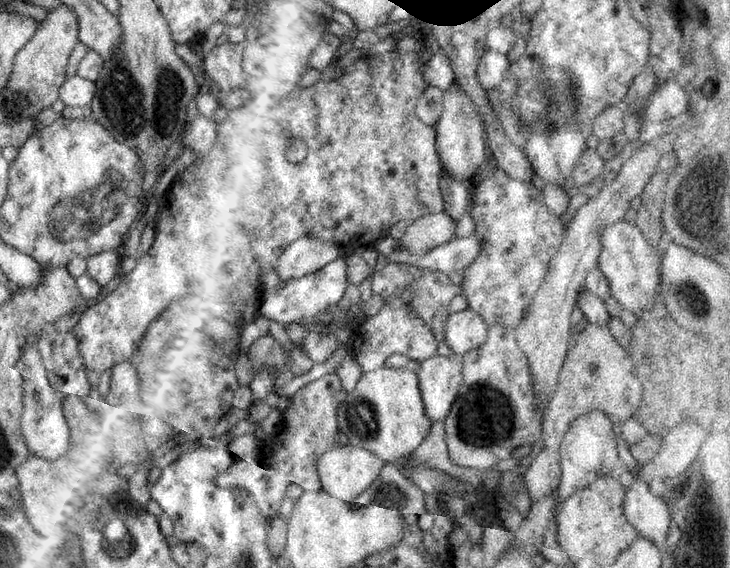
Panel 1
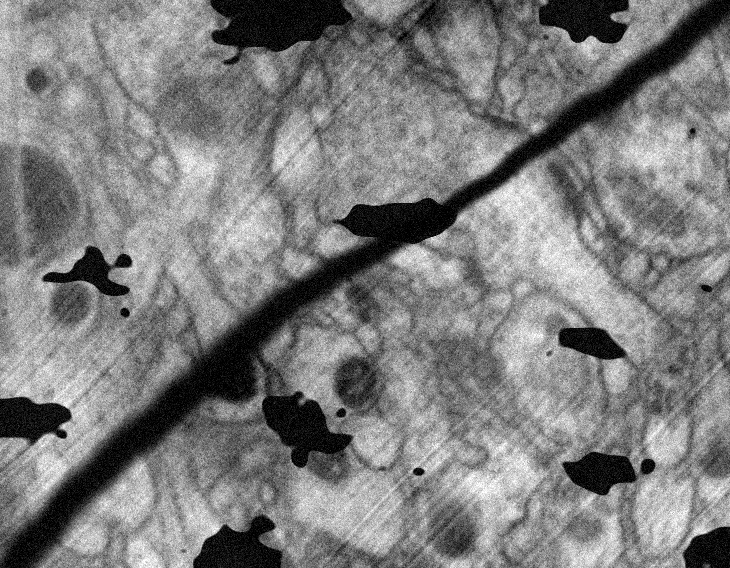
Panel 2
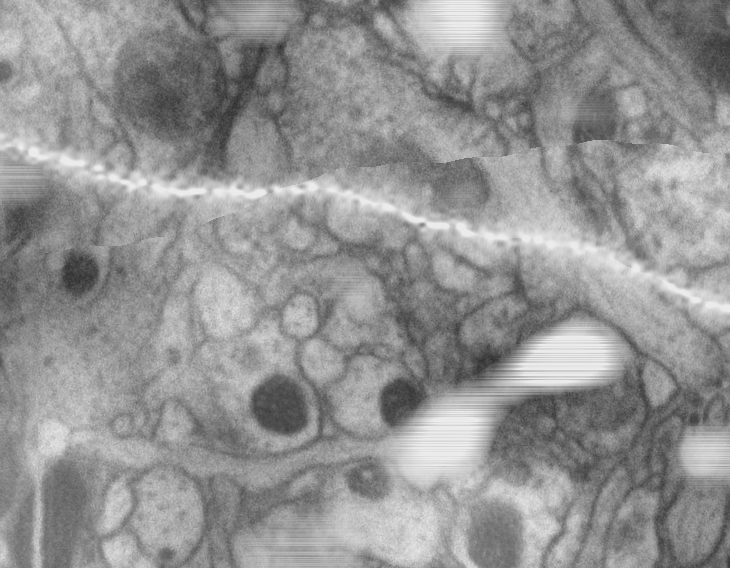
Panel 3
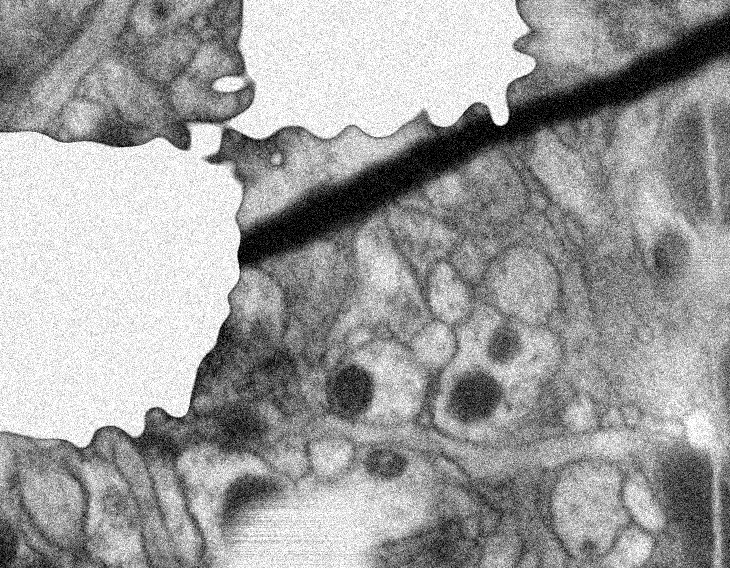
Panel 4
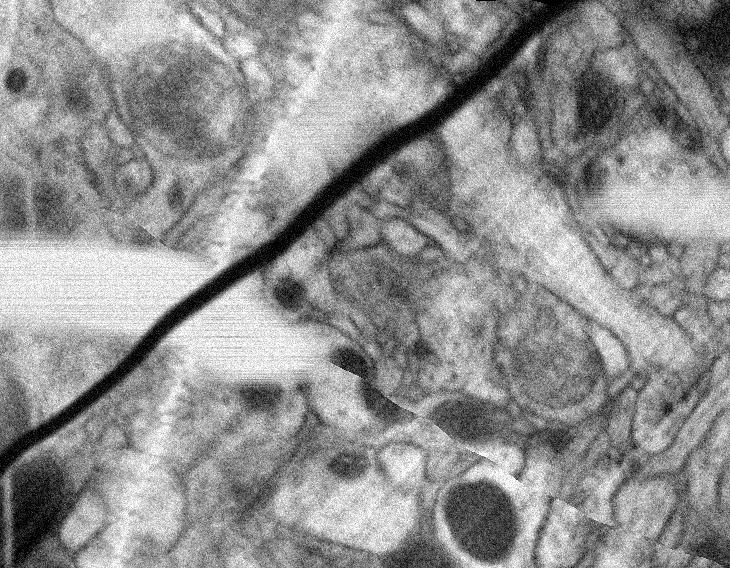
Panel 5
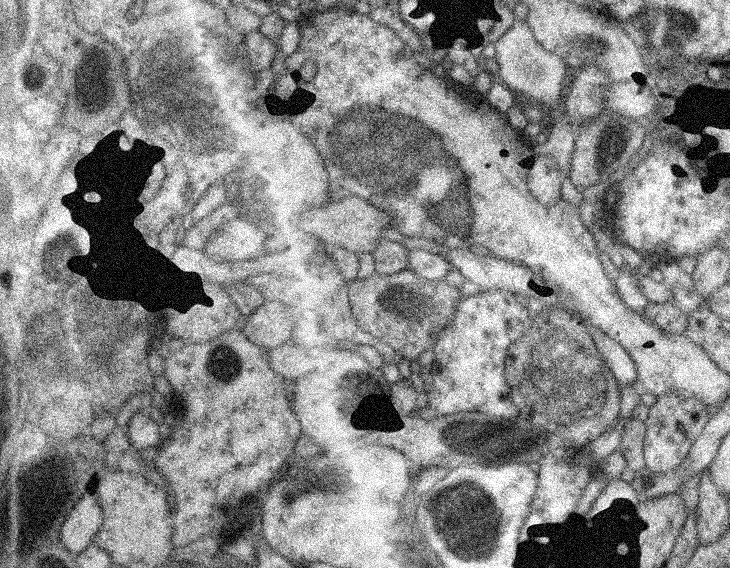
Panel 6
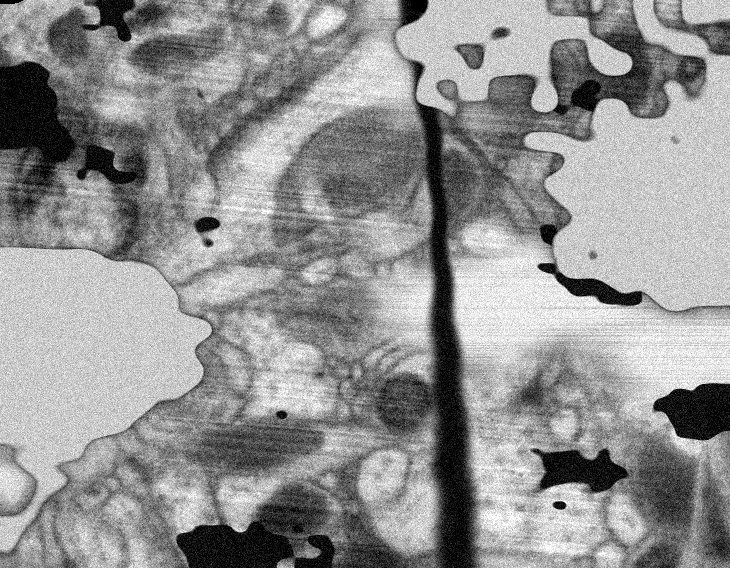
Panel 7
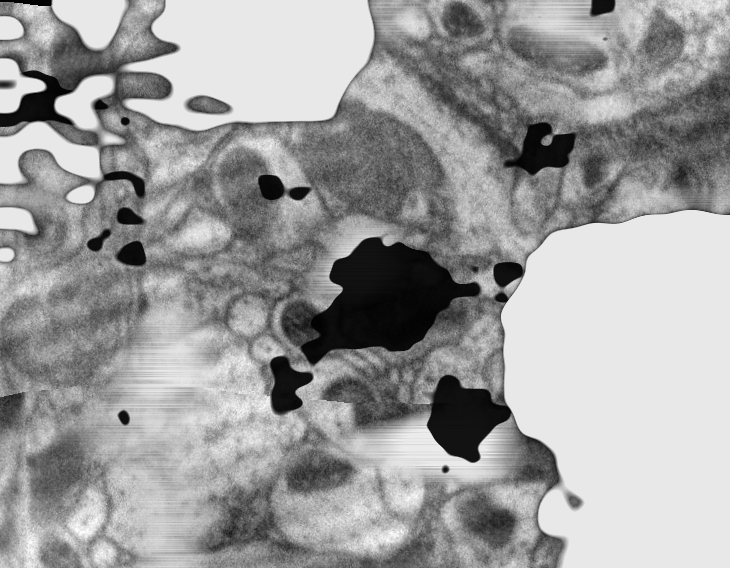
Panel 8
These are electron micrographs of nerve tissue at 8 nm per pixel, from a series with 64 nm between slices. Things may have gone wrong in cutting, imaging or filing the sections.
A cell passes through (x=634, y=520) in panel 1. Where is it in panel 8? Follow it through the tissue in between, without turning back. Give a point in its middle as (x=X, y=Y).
(x=87, y=520)

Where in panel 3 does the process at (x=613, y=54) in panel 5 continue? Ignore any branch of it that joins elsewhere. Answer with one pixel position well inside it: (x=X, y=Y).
(x=633, y=102)

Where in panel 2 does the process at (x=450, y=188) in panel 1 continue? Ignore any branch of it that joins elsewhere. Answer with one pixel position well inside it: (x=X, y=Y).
(x=306, y=218)

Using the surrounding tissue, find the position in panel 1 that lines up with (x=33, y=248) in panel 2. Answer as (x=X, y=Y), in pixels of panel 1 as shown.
(x=719, y=246)

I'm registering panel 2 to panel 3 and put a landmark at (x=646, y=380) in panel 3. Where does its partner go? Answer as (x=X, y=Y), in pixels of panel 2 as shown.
(x=606, y=366)

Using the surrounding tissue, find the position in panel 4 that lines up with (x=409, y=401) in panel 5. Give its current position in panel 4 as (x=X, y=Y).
(x=293, y=414)

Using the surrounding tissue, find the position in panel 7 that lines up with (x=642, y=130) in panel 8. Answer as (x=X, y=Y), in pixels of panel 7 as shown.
(x=88, y=129)

